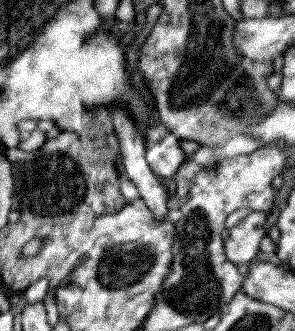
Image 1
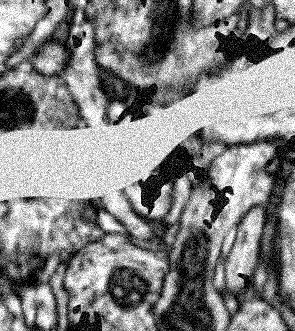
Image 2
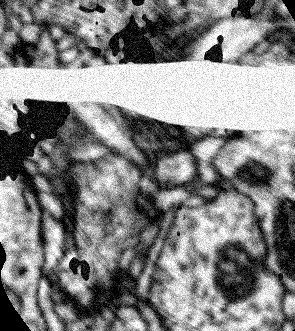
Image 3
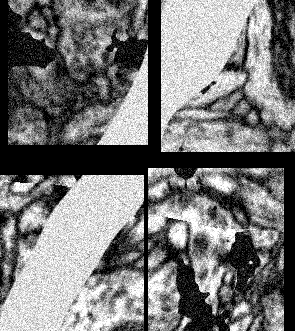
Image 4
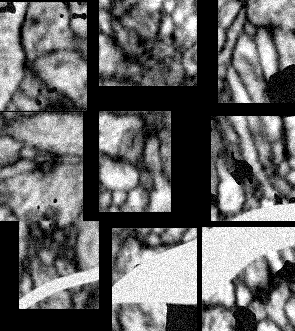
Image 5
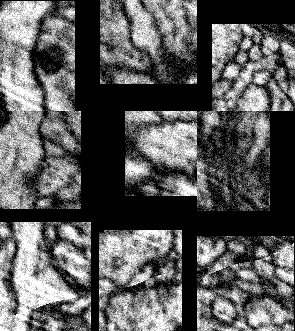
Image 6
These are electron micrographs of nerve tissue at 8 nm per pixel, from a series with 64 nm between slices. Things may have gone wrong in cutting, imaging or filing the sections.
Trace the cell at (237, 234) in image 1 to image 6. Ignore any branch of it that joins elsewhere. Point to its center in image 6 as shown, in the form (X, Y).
(69, 259)

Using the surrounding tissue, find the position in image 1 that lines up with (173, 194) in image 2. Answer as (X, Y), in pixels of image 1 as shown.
(176, 164)

